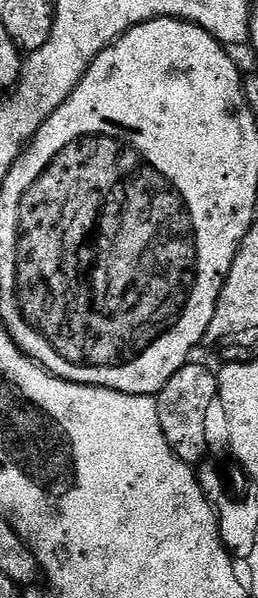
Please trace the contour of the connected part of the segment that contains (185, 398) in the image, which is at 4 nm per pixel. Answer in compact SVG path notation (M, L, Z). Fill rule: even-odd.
M189 364L181 368L177 374L155 395L158 404L158 420L162 424L162 432L170 444L176 458L189 464L200 464L205 461L204 453L208 450L208 413L218 402L218 378L204 366Z

